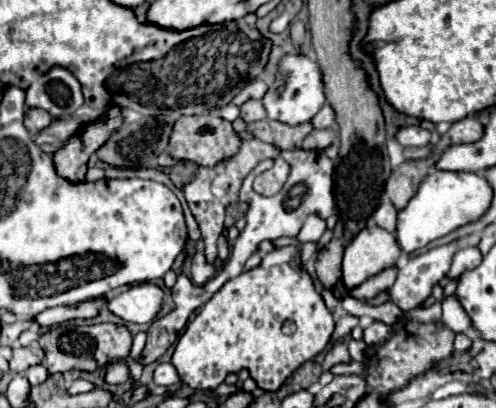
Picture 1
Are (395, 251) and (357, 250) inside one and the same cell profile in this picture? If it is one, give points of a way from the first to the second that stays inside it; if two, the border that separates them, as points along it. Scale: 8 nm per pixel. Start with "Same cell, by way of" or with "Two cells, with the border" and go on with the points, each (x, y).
Same cell, by way of (376, 249)

